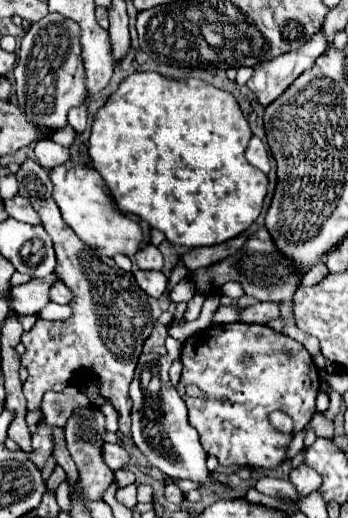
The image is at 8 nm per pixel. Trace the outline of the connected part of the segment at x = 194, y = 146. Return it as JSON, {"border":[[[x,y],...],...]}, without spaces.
{"border":[[[141,71],[141,73],[133,73],[127,79],[121,81],[117,91],[105,101],[103,107],[97,109],[95,117],[93,117],[93,125],[91,125],[91,139],[89,139],[89,155],[93,159],[93,169],[99,171],[99,175],[103,177],[111,197],[115,199],[115,205],[121,213],[133,213],[137,217],[141,217],[143,221],[147,221],[153,229],[159,229],[165,233],[167,241],[171,245],[179,245],[179,247],[205,247],[205,245],[219,245],[223,241],[229,241],[233,237],[237,237],[239,233],[243,233],[245,229],[249,229],[249,225],[259,217],[261,207],[263,207],[263,199],[267,193],[267,175],[259,173],[259,169],[251,167],[245,159],[245,149],[247,143],[251,139],[251,129],[247,119],[243,117],[235,97],[223,89],[213,87],[211,83],[203,81],[203,79],[169,79],[163,77],[159,73],[153,71]]]}

